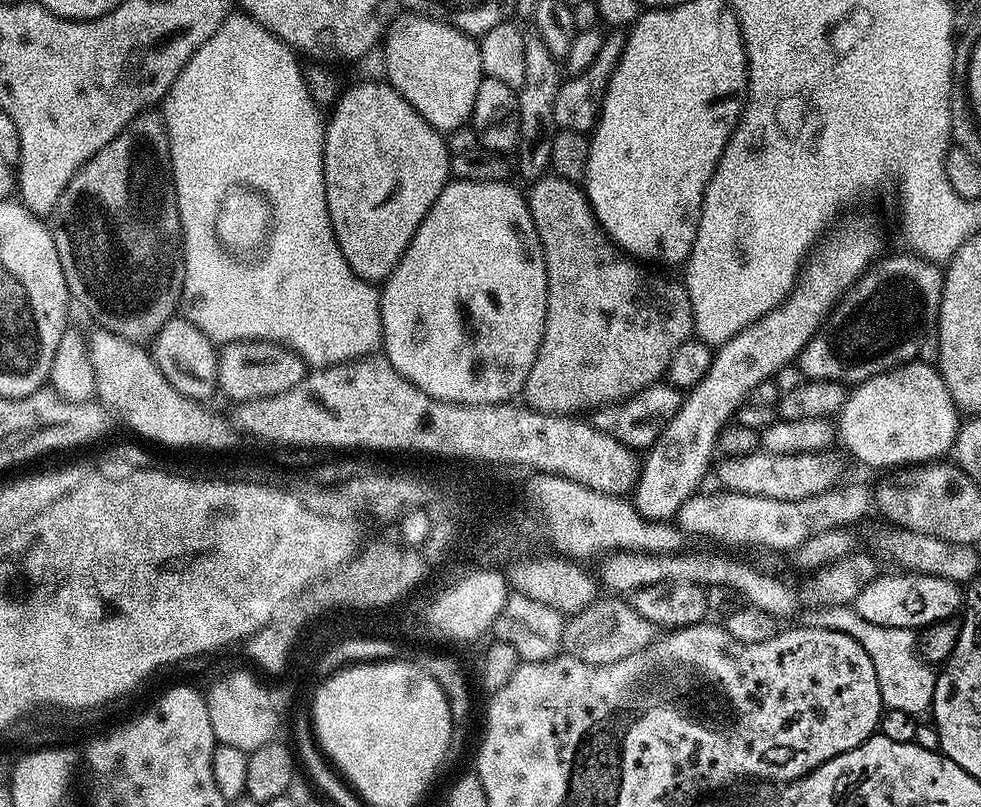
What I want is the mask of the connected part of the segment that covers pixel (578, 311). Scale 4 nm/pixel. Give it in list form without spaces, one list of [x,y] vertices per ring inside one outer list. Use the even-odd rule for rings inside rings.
[[[545,174],[531,185],[532,189],[527,189],[526,199],[528,209],[534,222],[534,230],[538,230],[538,238],[542,246],[542,254],[546,262],[546,278],[548,279],[548,297],[546,298],[546,322],[544,323],[544,333],[538,354],[534,358],[534,366],[530,366],[530,374],[524,383],[522,400],[529,408],[542,414],[551,416],[571,416],[573,414],[588,414],[598,408],[605,408],[608,404],[617,404],[619,400],[625,400],[640,392],[644,388],[649,388],[652,384],[661,383],[665,379],[670,358],[674,358],[674,350],[678,346],[685,344],[693,335],[692,327],[692,303],[688,297],[687,287],[676,280],[667,280],[664,276],[659,276],[656,272],[647,272],[643,263],[637,262],[633,257],[622,254],[620,249],[608,239],[607,234],[600,229],[600,224],[596,220],[596,215],[592,212],[592,207],[588,197],[584,194],[584,189],[579,183],[563,180],[555,174]]]

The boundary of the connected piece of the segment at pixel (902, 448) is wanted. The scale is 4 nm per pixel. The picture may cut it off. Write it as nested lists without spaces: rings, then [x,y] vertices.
[[[909,362],[901,364],[899,368],[891,368],[888,372],[883,372],[877,376],[872,376],[868,380],[862,380],[855,385],[845,395],[844,404],[838,413],[838,440],[844,443],[843,451],[849,457],[853,456],[856,460],[861,460],[868,468],[888,468],[887,470],[896,470],[901,466],[920,466],[925,462],[936,462],[953,451],[956,443],[956,431],[960,429],[962,423],[961,413],[958,411],[955,402],[950,398],[950,390],[946,390],[946,382],[940,377],[939,371],[931,363]]]

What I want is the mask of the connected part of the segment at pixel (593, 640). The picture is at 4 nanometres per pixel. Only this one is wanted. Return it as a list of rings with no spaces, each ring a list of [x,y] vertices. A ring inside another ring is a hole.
[[[597,598],[586,610],[567,617],[564,625],[563,651],[567,655],[591,664],[609,664],[622,662],[622,658],[630,658],[630,654],[638,654],[646,646],[657,639],[658,629],[646,618],[638,614],[631,603],[624,598]]]

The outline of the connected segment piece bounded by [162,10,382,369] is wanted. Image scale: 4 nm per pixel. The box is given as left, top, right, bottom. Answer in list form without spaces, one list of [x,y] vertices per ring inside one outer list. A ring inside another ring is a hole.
[[[233,11],[198,46],[198,50],[186,62],[186,66],[178,74],[178,78],[170,86],[167,96],[162,101],[164,125],[168,131],[168,145],[172,159],[172,181],[176,191],[176,206],[180,219],[180,230],[186,230],[182,237],[182,312],[191,324],[198,326],[206,338],[210,338],[217,346],[233,344],[239,340],[267,340],[273,344],[283,344],[291,348],[304,359],[305,365],[313,369],[329,368],[331,364],[345,364],[347,360],[358,360],[361,356],[373,355],[381,347],[380,335],[380,288],[375,283],[358,278],[354,270],[346,262],[342,250],[336,241],[336,235],[330,222],[330,210],[326,206],[326,182],[324,181],[324,129],[325,117],[320,117],[321,105],[310,94],[305,69],[300,69],[297,53],[288,45],[283,44],[271,32],[266,30],[254,18],[244,12]],[[239,186],[241,189],[251,189],[260,193],[271,208],[271,227],[266,236],[268,257],[261,264],[243,264],[230,254],[225,241],[216,237],[215,220],[218,218],[220,204],[230,190]]]

